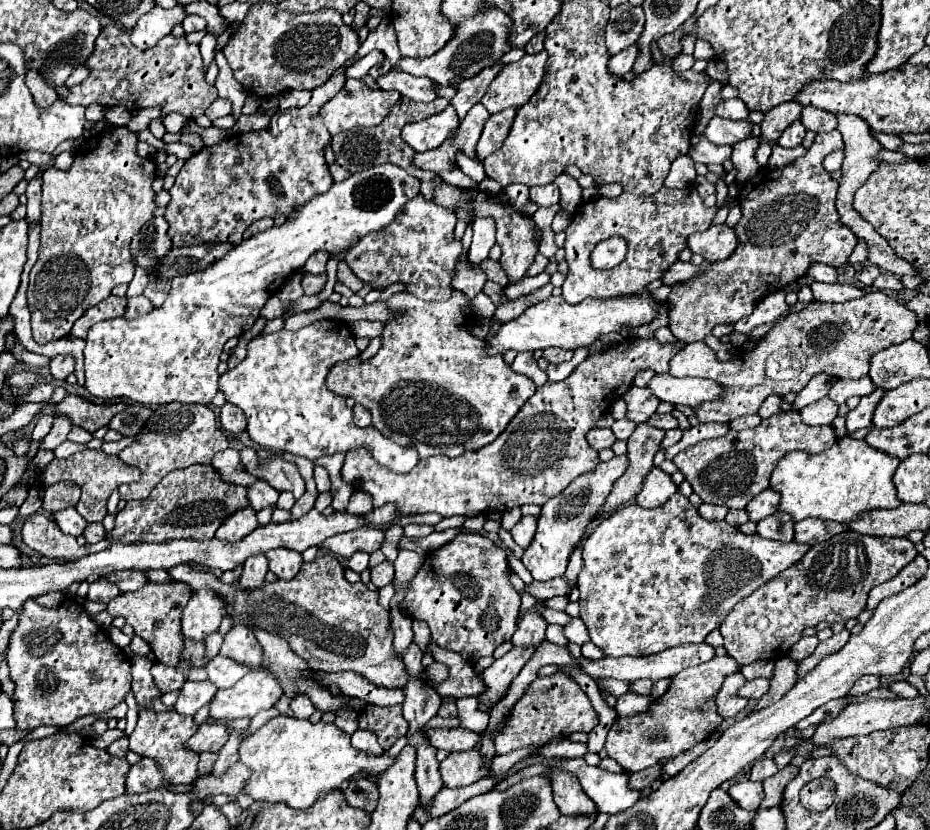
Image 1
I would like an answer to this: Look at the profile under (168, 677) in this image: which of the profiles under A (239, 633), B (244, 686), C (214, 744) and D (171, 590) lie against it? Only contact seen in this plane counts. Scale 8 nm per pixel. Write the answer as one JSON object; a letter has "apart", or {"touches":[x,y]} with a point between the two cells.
{"A":"apart","B":"apart","C":"apart","D":{"touches":[165,664]}}

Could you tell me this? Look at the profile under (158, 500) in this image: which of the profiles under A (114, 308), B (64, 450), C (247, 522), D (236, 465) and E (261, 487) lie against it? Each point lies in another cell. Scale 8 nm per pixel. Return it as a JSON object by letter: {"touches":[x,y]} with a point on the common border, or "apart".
{"A":"apart","B":"apart","C":{"touches":[227,517]},"D":{"touches":[225,480]},"E":{"touches":[247,496]}}

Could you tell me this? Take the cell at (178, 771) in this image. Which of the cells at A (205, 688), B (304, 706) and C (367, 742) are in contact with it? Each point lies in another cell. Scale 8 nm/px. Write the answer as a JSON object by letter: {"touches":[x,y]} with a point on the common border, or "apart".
{"A":{"touches":[181,713]},"B":"apart","C":"apart"}

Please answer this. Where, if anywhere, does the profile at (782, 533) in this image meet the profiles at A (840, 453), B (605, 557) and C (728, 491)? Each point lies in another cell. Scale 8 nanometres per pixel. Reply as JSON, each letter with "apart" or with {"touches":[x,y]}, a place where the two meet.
{"A":{"touches":[787,513]},"B":{"touches":[773,539]},"C":"apart"}

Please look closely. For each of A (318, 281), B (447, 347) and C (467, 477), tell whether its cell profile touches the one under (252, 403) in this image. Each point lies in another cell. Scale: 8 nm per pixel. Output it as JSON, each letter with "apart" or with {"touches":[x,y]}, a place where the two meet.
{"A":"apart","B":{"touches":[329,372]},"C":{"touches":[380,463]}}

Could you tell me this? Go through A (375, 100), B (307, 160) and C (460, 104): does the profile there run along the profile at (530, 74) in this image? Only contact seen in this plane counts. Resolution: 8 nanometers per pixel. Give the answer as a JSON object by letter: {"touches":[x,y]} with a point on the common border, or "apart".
{"A":"apart","B":"apart","C":{"touches":[491,82]}}

